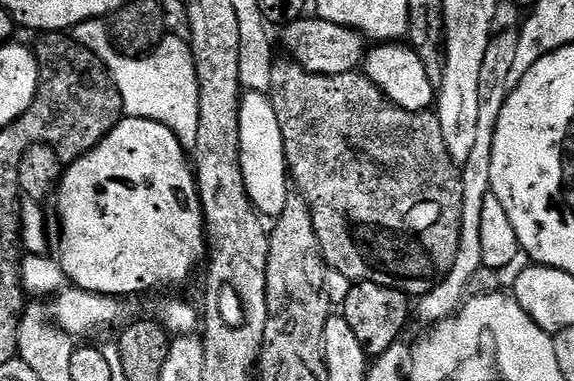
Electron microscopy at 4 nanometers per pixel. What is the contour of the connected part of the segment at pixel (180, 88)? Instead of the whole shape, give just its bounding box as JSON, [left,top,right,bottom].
[71,19,199,150]

